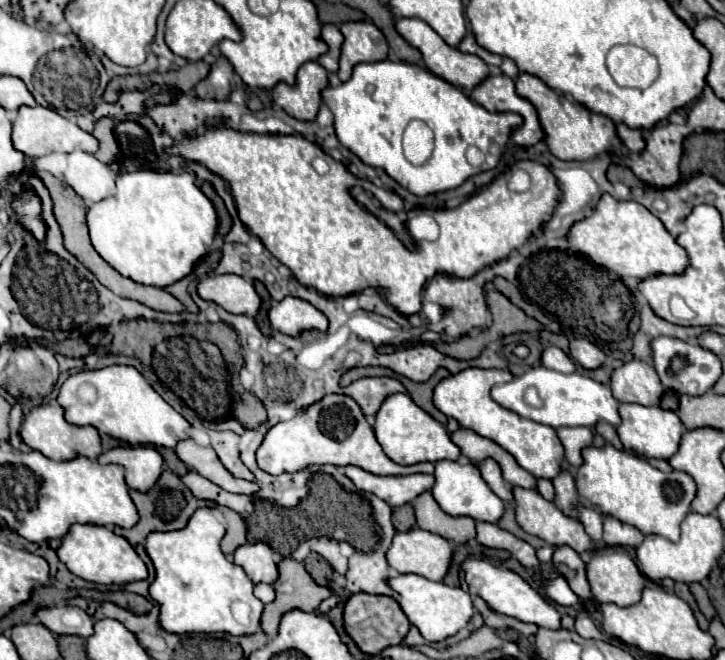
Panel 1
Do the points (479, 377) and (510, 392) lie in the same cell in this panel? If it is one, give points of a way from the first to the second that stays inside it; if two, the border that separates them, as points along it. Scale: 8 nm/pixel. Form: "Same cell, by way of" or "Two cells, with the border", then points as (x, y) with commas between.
Two cells, with the border (513, 377), (513, 380), (505, 384), (495, 385), (490, 390), (492, 400), (505, 409), (512, 410), (512, 412), (528, 418), (528, 420), (537, 422)

